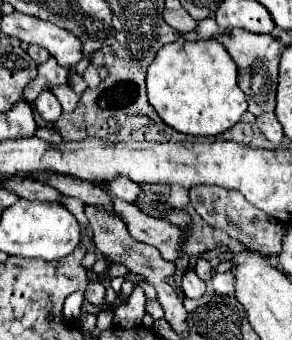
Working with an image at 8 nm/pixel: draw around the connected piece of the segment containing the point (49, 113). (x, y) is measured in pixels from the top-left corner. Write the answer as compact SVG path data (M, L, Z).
M51 91L41 93L41 97L37 97L37 101L35 101L35 107L37 107L39 115L41 115L45 121L49 121L49 123L55 123L55 121L61 117L61 113L63 113L59 101L55 99L55 95L53 95Z

